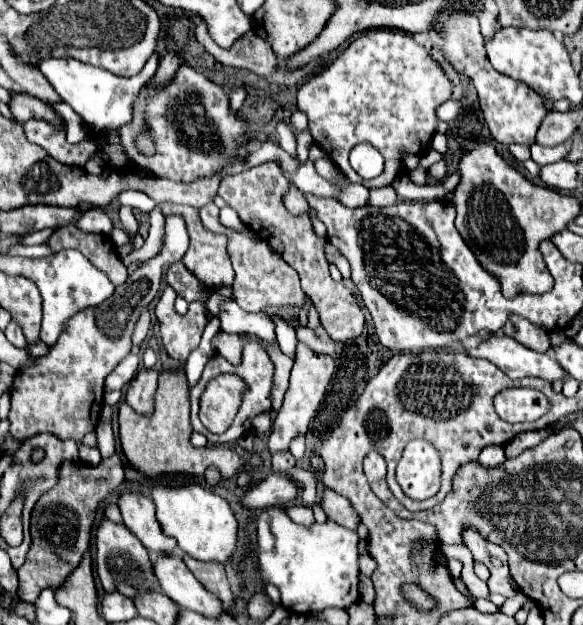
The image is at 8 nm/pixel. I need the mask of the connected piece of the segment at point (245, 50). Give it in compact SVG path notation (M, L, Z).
M202 22L201 26L195 27L193 36L223 66L245 68L245 70L251 70L251 72L259 74L261 78L271 78L277 72L275 70L277 56L275 56L271 44L267 44L267 40L263 40L252 30L248 32L248 42L241 42L239 40L239 42L233 44L231 50L223 50L221 46L217 46L211 40L207 25L204 22Z

